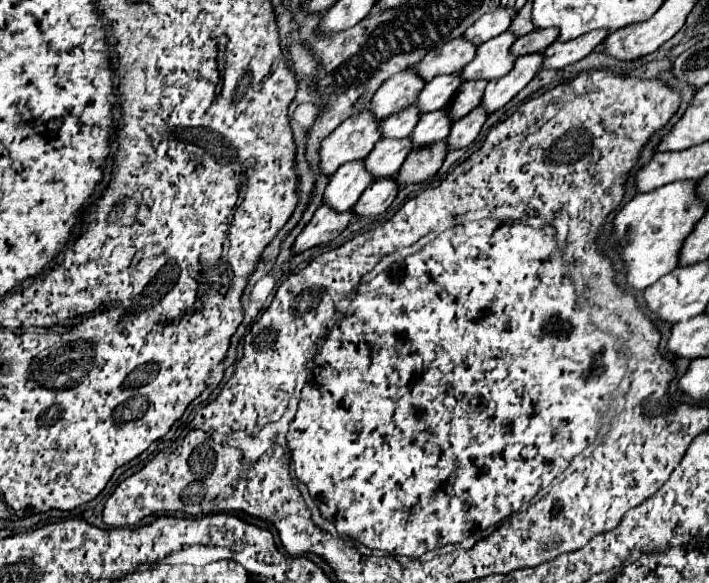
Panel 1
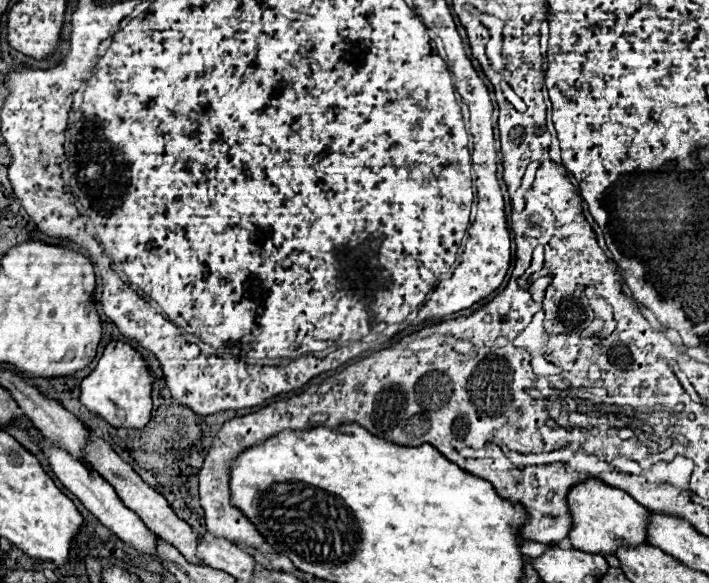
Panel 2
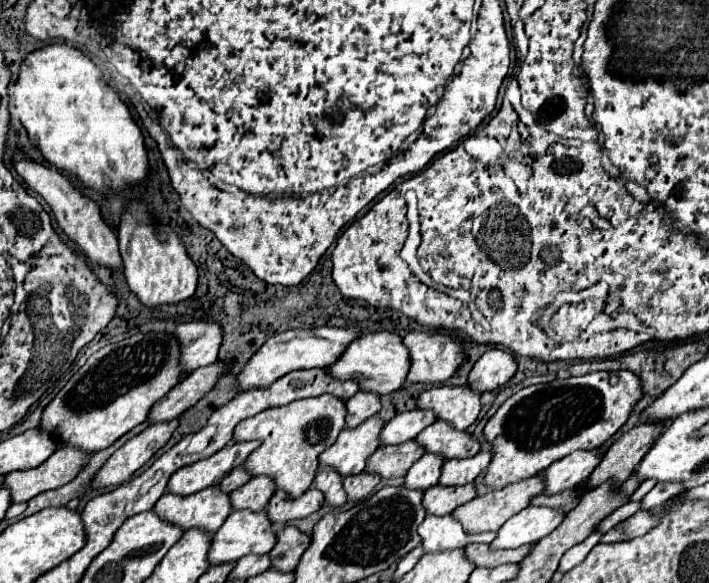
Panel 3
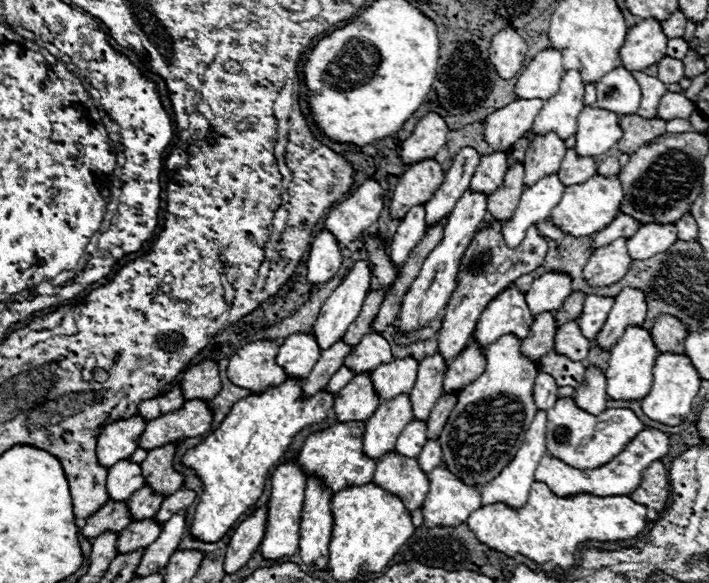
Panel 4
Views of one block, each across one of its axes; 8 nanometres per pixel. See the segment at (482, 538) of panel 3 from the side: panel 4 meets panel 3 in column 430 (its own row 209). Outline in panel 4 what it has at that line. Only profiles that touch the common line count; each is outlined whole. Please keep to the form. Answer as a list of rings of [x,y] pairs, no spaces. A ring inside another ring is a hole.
[[[556,174],[542,178],[532,188],[526,188],[522,192],[522,198],[514,216],[510,218],[510,222],[502,226],[502,236],[506,244],[510,248],[516,248],[532,224],[538,224],[550,216],[552,208],[560,202],[564,190],[566,188],[560,184]]]

